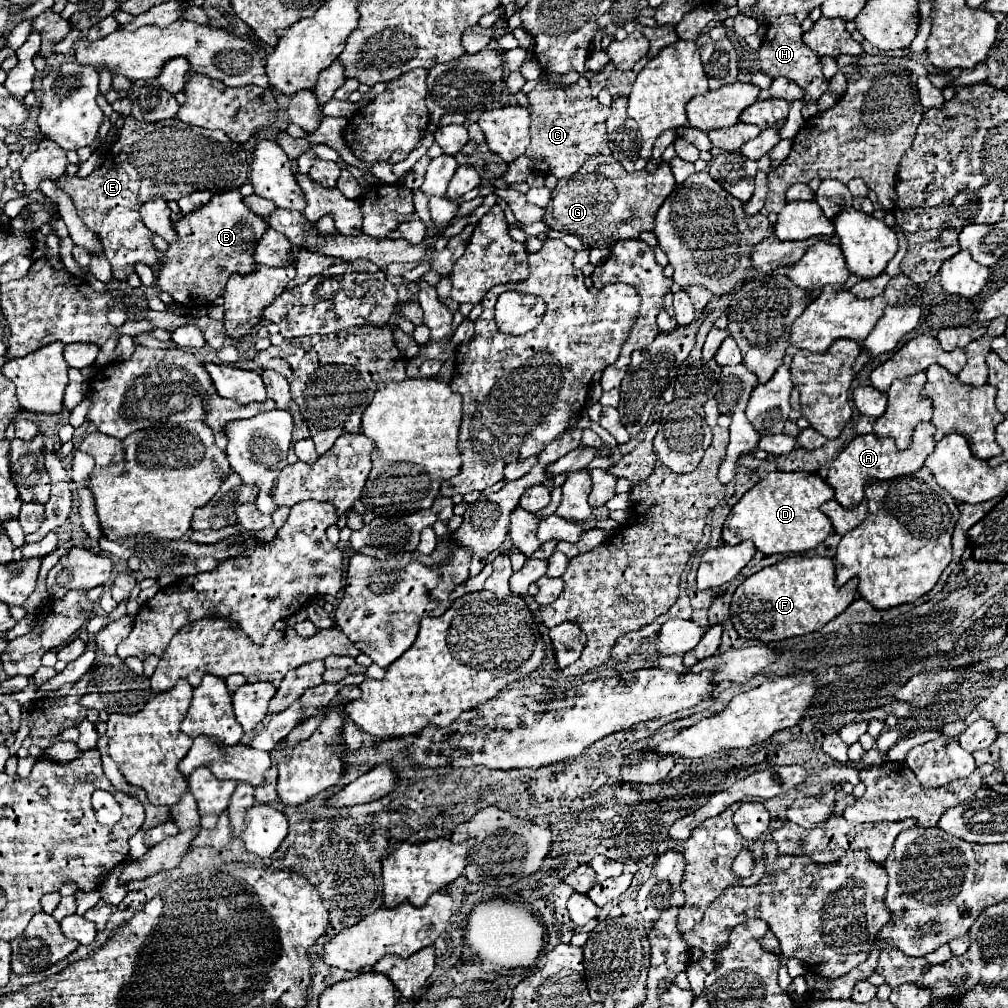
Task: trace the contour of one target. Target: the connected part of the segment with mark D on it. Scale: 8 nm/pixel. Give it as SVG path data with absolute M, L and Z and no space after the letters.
M773 471L733 505L723 525L723 541L737 545L749 539L763 555L815 549L833 531L829 517L819 511L829 499L833 499L833 489L819 475L805 471Z

